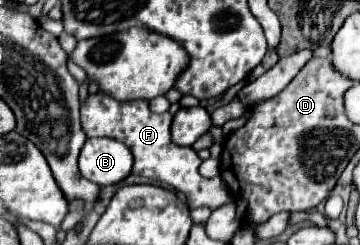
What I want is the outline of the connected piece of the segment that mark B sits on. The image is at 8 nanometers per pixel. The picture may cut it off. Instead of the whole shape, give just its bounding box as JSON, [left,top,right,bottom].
[79,139,133,187]

